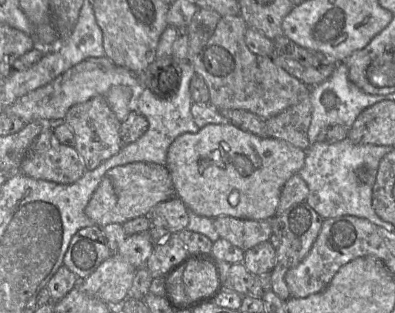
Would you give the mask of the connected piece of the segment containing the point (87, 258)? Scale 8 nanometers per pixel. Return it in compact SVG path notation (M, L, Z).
M95 224L80 229L71 239L63 264L79 280L91 275L102 262L112 256L108 241Z

